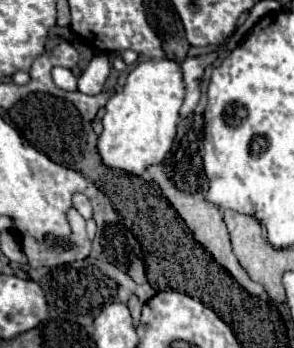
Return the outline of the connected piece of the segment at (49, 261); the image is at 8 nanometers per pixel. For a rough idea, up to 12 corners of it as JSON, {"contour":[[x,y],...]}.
{"contour":[[77,209],[67,213],[69,239],[35,241],[23,235],[31,267],[87,259],[91,241]]}

